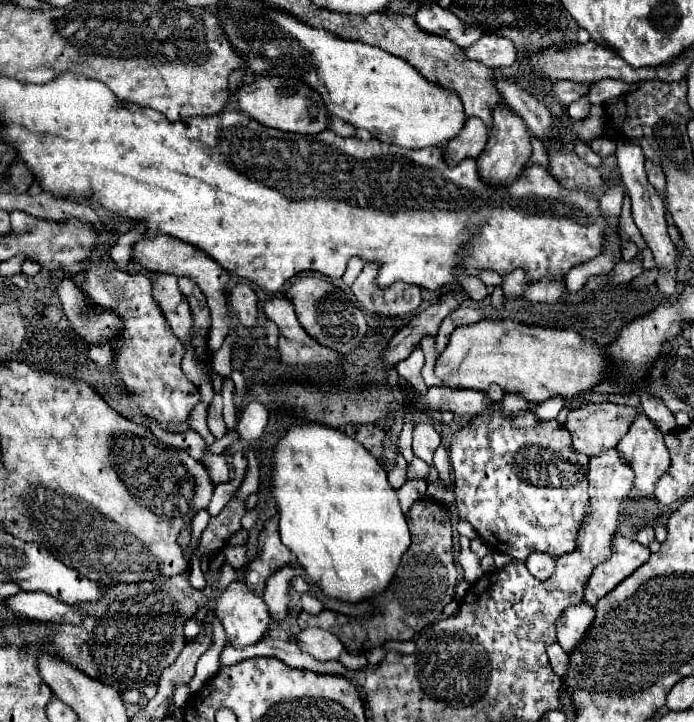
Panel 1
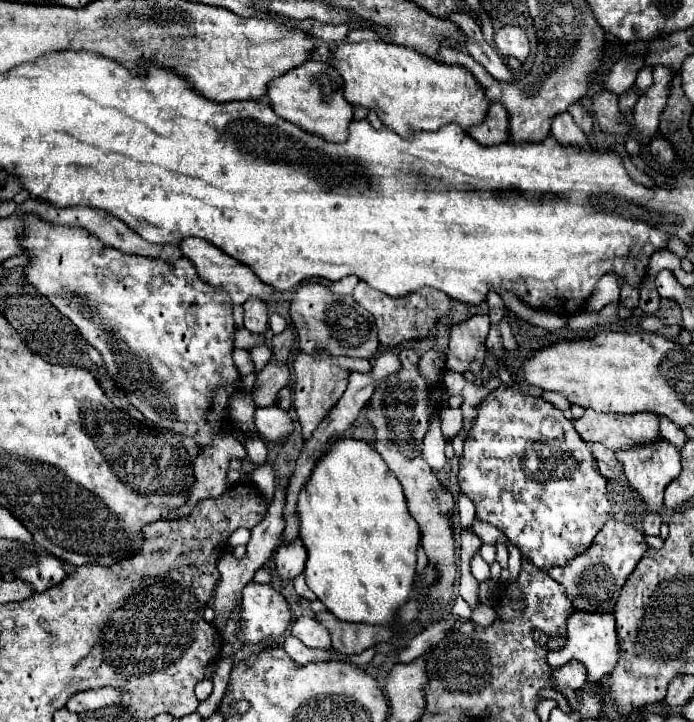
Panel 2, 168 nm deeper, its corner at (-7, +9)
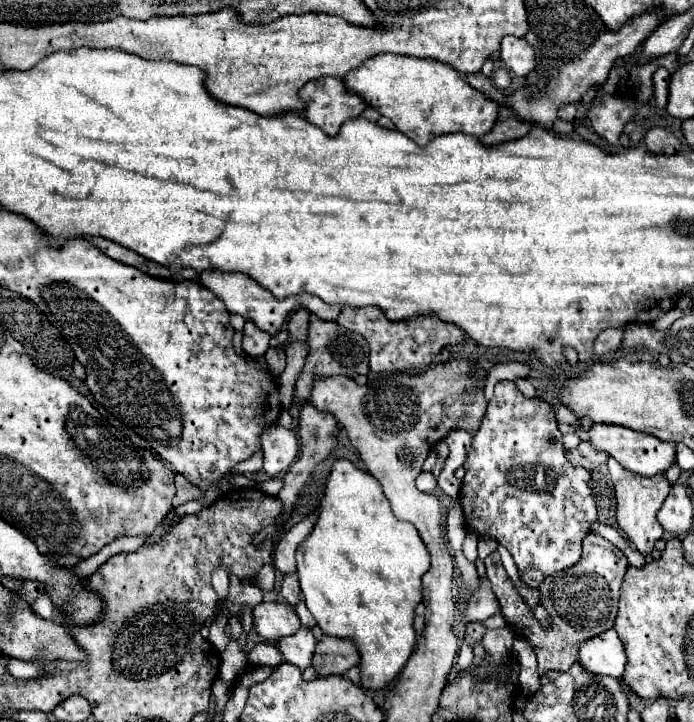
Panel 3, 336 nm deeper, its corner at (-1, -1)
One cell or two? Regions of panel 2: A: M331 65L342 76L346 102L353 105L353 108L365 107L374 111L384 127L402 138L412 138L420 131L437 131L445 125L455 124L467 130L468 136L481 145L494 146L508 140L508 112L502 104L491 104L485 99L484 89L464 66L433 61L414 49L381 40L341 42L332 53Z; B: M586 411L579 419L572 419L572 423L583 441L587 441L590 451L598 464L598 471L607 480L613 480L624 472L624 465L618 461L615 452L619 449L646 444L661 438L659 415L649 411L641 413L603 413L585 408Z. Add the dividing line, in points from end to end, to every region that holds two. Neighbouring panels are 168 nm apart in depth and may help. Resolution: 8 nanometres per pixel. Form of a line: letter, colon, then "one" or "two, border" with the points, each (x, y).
A: two, border (490, 103), (481, 121), (467, 130)
B: two, border (588, 443), (590, 441), (598, 441), (615, 451)

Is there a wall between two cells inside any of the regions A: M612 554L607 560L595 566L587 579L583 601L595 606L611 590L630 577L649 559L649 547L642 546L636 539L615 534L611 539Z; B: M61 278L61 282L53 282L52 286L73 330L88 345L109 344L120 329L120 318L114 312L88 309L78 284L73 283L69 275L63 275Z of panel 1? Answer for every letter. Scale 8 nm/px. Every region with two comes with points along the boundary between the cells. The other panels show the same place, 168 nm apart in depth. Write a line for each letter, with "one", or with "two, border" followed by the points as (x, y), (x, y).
A: one
B: one

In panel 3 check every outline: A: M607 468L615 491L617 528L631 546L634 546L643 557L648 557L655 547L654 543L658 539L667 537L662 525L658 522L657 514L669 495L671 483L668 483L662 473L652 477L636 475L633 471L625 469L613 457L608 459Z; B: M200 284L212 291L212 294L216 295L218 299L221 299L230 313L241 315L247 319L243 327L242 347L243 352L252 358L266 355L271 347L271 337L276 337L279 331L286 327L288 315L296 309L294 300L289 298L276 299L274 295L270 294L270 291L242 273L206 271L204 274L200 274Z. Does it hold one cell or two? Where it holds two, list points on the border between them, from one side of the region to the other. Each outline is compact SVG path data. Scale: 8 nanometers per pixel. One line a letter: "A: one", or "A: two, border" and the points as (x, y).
A: one
B: two, border (247, 322), (253, 322), (271, 336)

